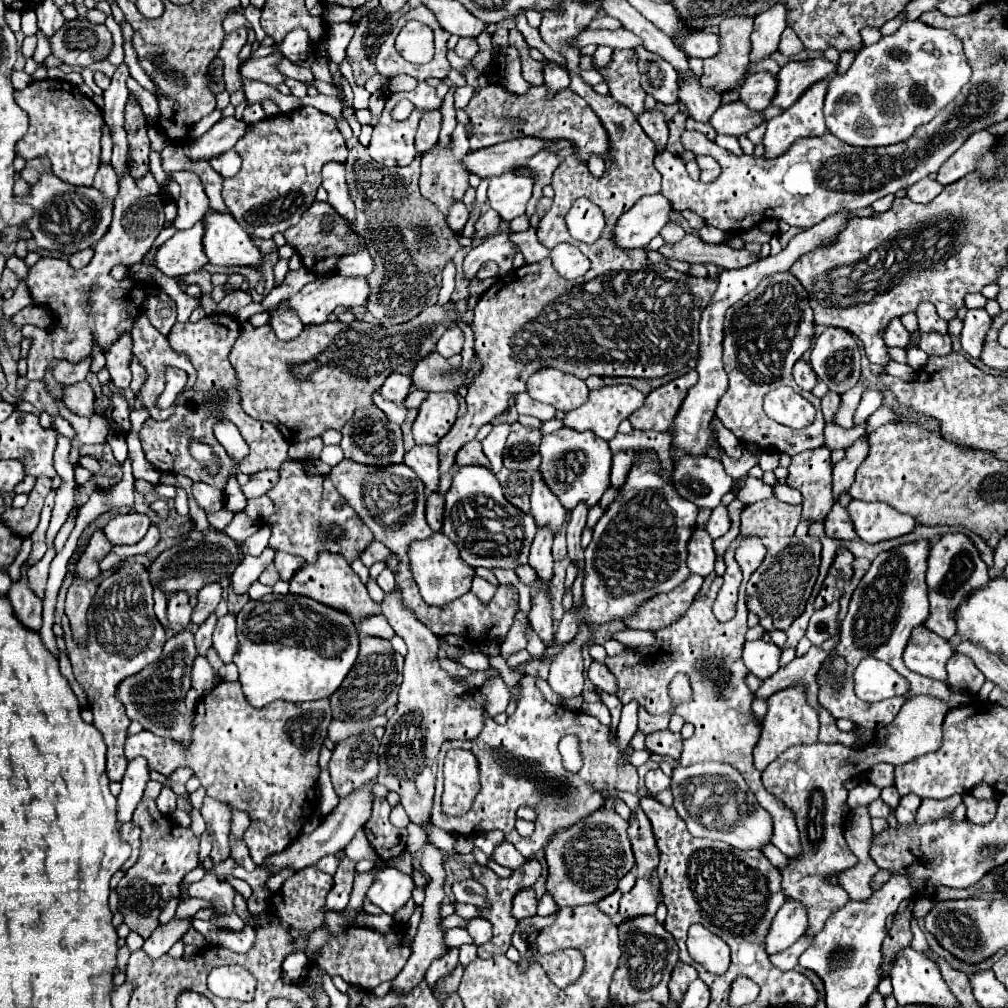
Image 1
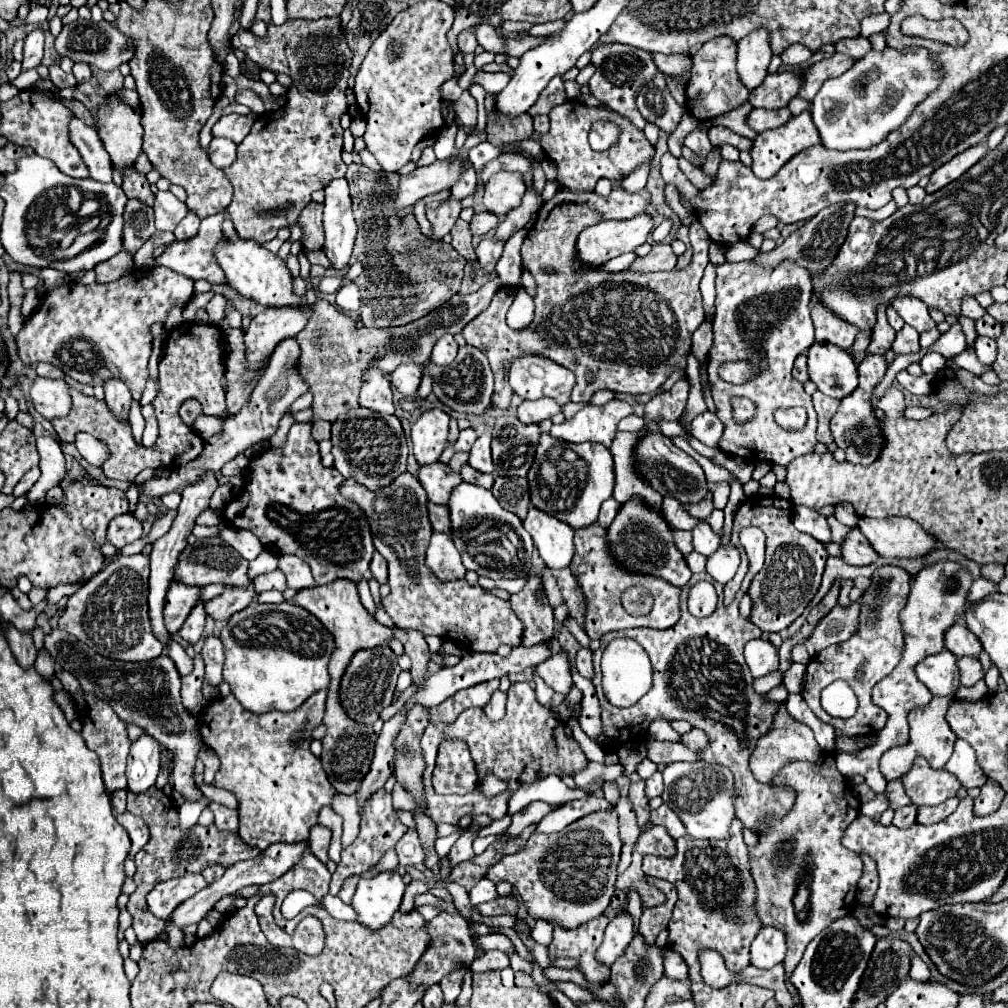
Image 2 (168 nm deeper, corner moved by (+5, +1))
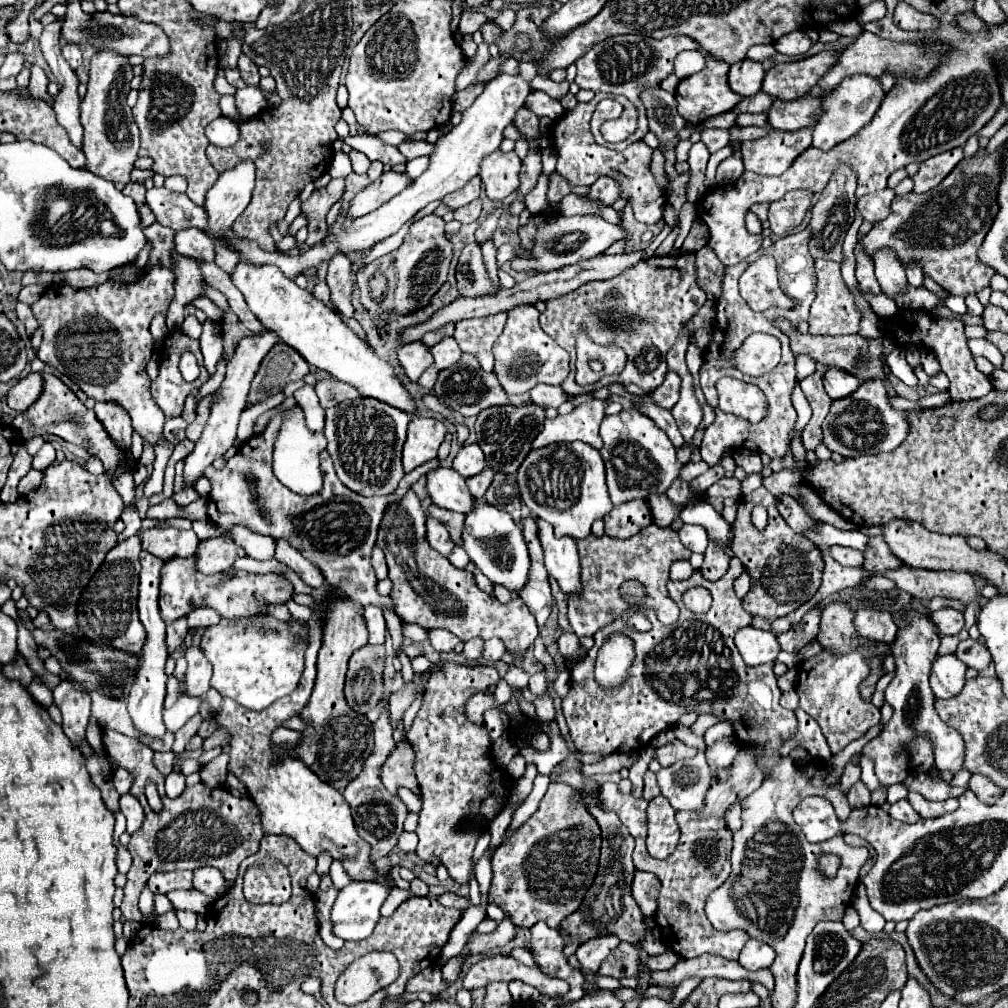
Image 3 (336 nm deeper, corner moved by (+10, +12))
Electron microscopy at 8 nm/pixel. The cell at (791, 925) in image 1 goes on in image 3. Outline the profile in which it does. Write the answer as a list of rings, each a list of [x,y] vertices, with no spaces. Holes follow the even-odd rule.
[[[748,938],[740,952],[740,964],[748,970],[758,970],[758,968],[768,968],[774,962],[774,948],[770,944],[764,944],[756,938]]]

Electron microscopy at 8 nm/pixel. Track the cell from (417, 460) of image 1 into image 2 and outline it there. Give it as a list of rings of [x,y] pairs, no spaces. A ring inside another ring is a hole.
[[[431,463],[427,467],[421,467],[419,471],[419,483],[423,485],[423,489],[427,491],[427,497],[431,503],[437,505],[447,505],[451,491],[461,483],[461,475],[455,473],[443,465],[443,463]]]

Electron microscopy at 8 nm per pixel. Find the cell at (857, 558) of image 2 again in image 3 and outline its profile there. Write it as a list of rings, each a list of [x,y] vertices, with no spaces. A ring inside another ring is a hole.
[[[868,536],[868,544],[864,550],[864,568],[872,572],[882,572],[890,568],[898,568],[902,562],[892,556],[890,548],[884,544],[882,536]]]

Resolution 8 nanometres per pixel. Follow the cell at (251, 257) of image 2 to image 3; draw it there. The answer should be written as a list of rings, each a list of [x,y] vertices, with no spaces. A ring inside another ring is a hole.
[[[242,260],[232,272],[232,282],[244,294],[248,308],[258,316],[258,320],[272,328],[278,338],[296,348],[310,366],[326,370],[336,380],[352,384],[362,396],[372,396],[414,414],[416,404],[410,394],[400,384],[396,372],[380,360],[370,346],[366,346],[338,316],[334,310],[316,300],[308,290],[296,286],[276,264],[252,264]]]

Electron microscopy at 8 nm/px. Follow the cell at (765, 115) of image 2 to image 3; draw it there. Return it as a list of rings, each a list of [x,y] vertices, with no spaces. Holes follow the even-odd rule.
[[[802,96],[798,100],[774,100],[766,112],[768,124],[778,130],[798,130],[804,126],[814,126],[818,120],[818,98]]]

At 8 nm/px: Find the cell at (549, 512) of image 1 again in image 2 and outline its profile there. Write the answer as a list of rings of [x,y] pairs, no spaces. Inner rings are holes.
[[[529,507],[527,519],[523,521],[525,529],[531,533],[541,559],[549,569],[565,569],[569,567],[575,545],[573,545],[573,529],[559,519]]]

